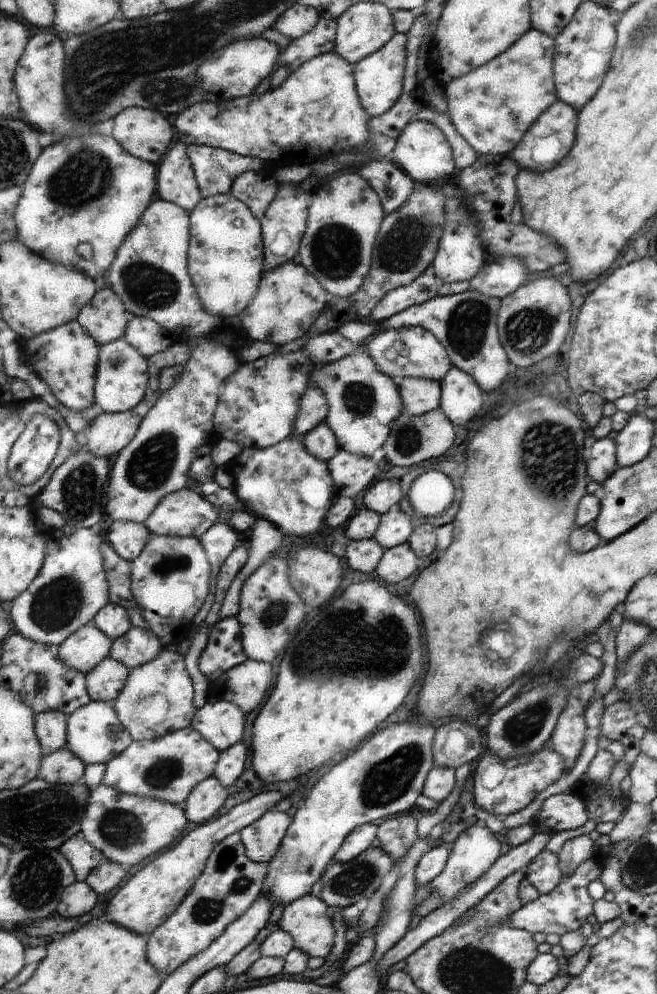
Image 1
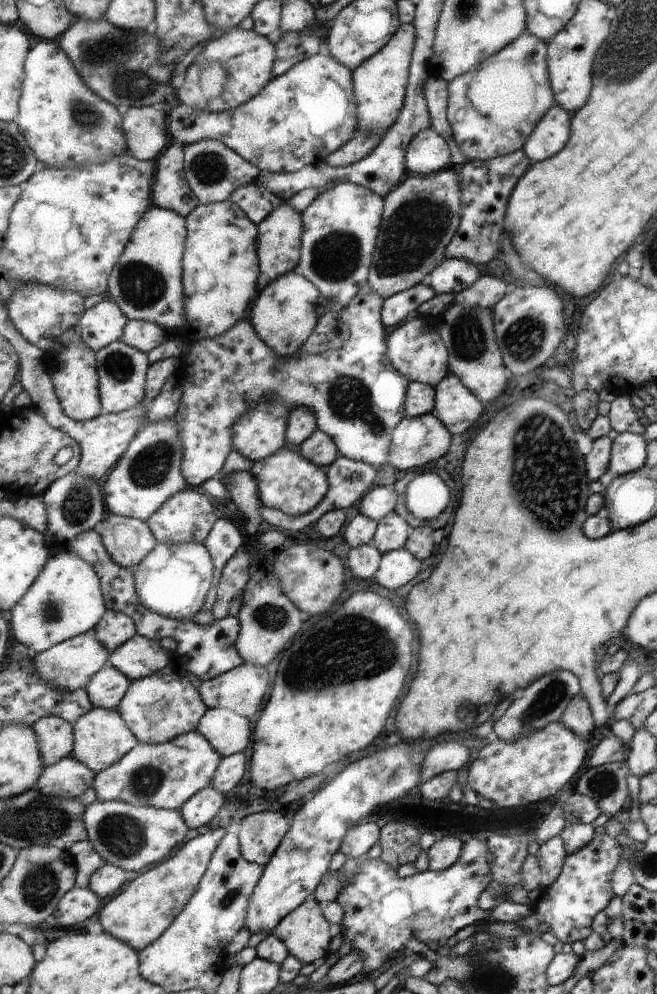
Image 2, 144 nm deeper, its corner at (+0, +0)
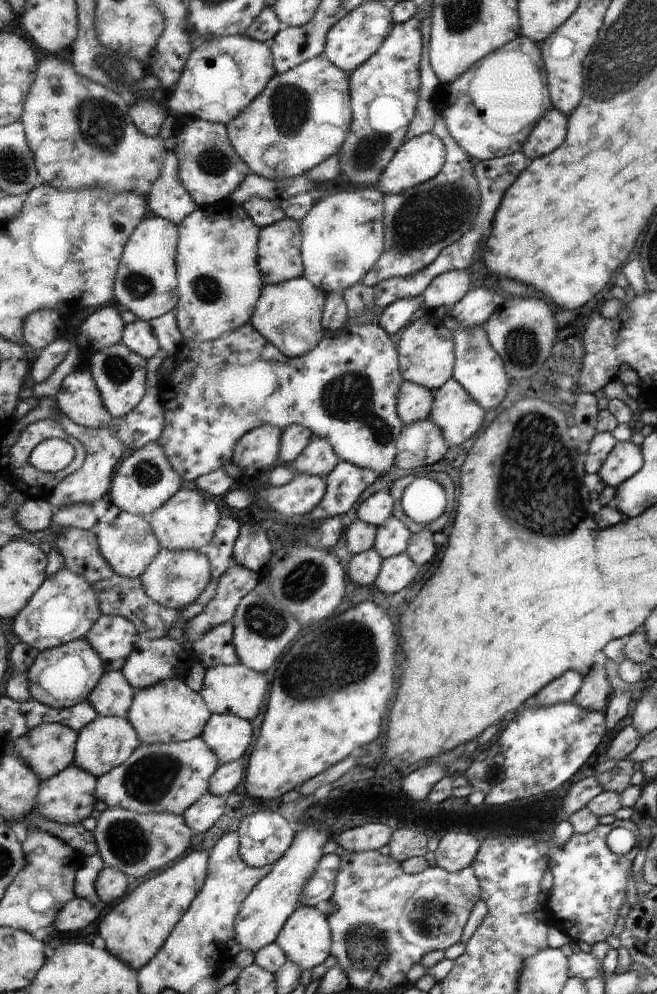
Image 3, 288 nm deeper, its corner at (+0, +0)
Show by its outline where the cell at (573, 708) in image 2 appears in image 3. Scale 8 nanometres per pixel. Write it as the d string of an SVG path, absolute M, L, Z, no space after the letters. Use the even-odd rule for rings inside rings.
M599 664L595 670L591 670L583 678L581 688L577 690L577 694L573 696L571 702L577 704L585 712L603 712L611 692L613 692L613 688L607 682L607 678L605 678L605 674L601 670L601 664Z

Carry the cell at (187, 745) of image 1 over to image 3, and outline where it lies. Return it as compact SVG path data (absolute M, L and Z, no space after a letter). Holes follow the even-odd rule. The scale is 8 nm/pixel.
M195 738L181 744L143 744L125 764L111 770L105 776L99 776L97 780L97 798L101 806L109 808L125 808L141 814L177 814L183 816L197 800L201 800L211 790L211 778L219 768L223 766L223 760L217 756L217 752L207 744L207 740Z

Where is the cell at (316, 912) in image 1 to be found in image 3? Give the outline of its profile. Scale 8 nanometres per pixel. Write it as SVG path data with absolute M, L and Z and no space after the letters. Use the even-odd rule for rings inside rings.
M299 906L291 920L287 920L277 944L289 956L289 962L297 962L303 970L311 970L333 954L331 920L319 908Z

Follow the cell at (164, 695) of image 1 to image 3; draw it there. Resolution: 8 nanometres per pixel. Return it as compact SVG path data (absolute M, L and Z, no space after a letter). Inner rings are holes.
M183 676L181 678L167 678L151 688L137 690L135 702L129 712L129 720L139 732L139 738L143 744L181 744L203 736L203 730L207 728L207 722L211 720L213 712L207 708L205 698L201 692L193 692Z

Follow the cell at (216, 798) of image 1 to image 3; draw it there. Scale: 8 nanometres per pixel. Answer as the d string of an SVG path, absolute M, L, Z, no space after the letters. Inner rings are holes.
M207 792L183 816L195 834L205 834L223 818L225 812L227 812L227 796Z

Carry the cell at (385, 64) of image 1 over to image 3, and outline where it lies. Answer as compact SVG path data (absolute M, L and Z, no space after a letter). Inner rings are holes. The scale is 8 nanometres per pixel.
M411 18L405 24L397 24L389 40L379 52L367 60L357 72L351 74L351 100L355 120L347 142L343 144L343 176L341 182L371 184L383 178L383 172L395 160L399 148L407 142L407 130L419 108L421 98L421 60L423 60L423 32L421 20Z

